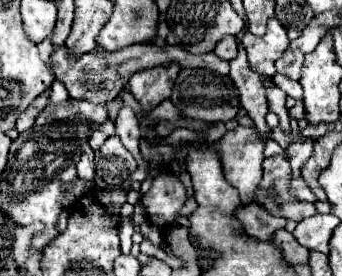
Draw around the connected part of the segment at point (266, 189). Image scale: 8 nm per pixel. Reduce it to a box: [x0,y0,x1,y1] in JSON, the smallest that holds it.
[254,155,316,221]

